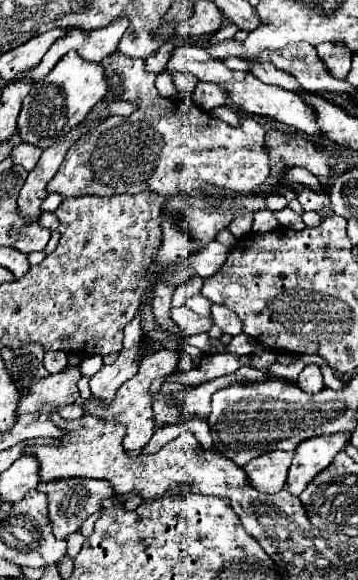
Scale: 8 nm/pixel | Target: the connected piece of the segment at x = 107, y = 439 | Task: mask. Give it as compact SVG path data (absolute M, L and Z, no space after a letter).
M52 414L52 420L58 424L60 430L66 434L62 436L62 444L58 446L32 446L28 448L28 454L36 454L40 462L40 478L42 482L58 480L58 478L98 478L108 480L118 496L128 492L138 492L144 500L152 500L156 496L166 494L168 490L180 486L188 486L192 494L202 496L218 496L228 498L234 514L240 518L244 530L254 536L258 542L264 542L264 534L268 534L268 540L272 534L280 534L284 542L284 534L306 534L314 538L332 538L332 542L338 542L338 534L330 530L316 530L312 528L312 522L308 520L308 514L300 502L298 496L290 494L286 488L278 494L264 496L256 488L250 486L250 480L238 464L224 458L222 454L214 450L204 450L196 436L186 430L168 444L164 444L156 454L139 454L134 458L128 458L122 450L122 441L125 436L125 428L118 422L110 422L106 418L98 416L82 416L80 420L66 422L58 414Z

